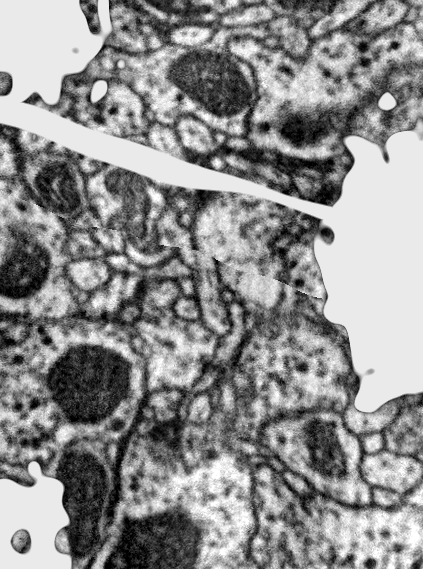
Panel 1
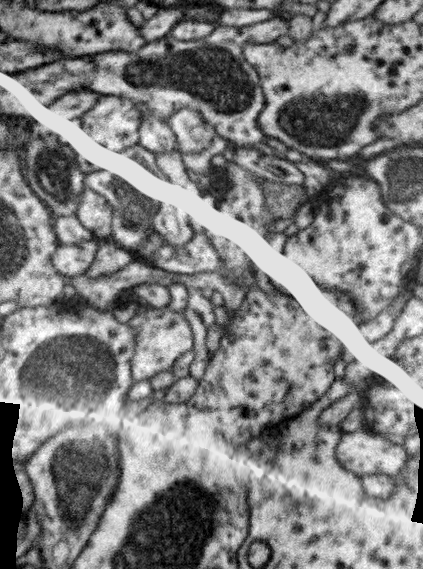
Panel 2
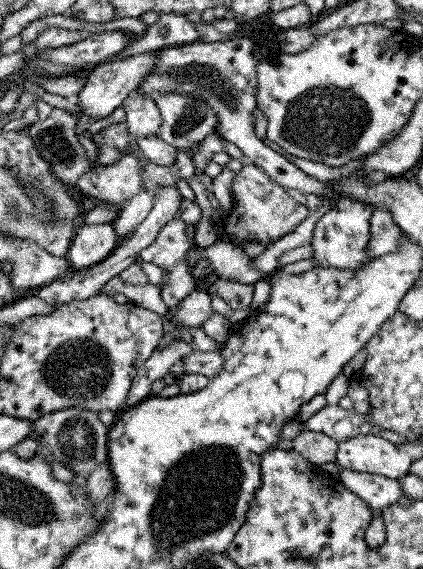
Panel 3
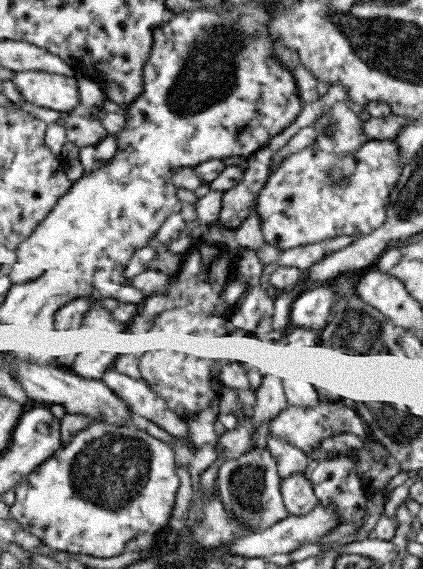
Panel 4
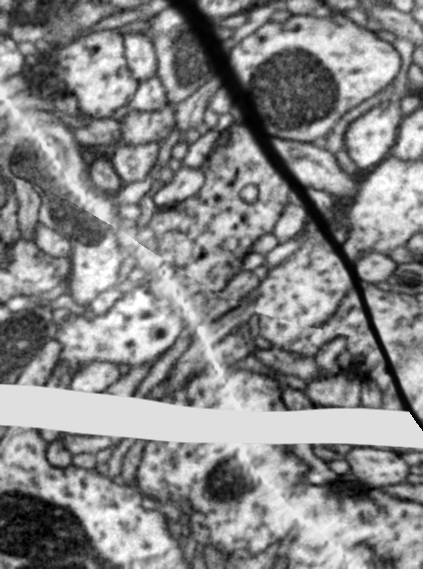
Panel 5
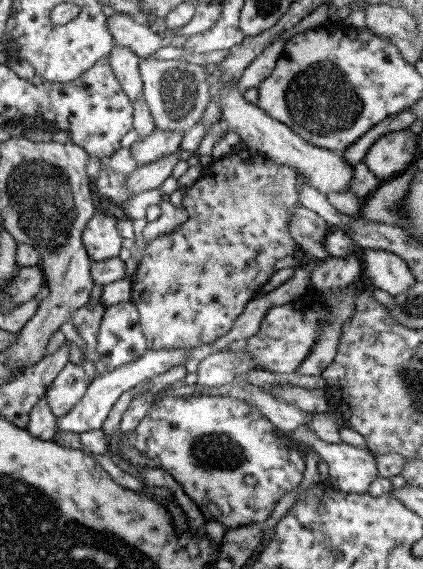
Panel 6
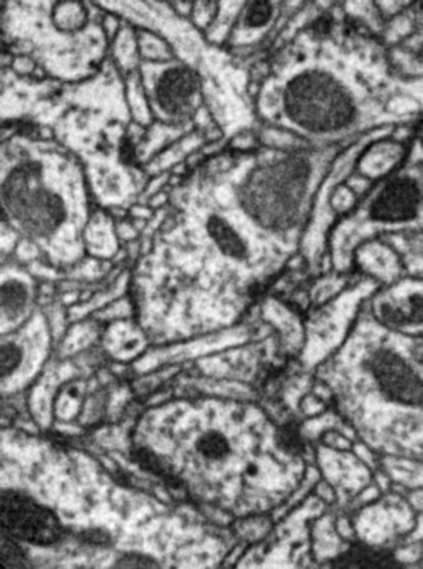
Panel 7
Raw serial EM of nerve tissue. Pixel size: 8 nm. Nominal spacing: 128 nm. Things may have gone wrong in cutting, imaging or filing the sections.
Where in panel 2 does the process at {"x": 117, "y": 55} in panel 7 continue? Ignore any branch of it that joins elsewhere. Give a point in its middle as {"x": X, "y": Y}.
{"x": 153, "y": 134}

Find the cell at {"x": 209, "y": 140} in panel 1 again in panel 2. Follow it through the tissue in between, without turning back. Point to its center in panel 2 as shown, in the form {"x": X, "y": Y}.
{"x": 192, "y": 134}

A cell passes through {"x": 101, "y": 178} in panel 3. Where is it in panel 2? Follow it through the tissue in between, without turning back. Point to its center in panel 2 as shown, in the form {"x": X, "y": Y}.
{"x": 93, "y": 211}

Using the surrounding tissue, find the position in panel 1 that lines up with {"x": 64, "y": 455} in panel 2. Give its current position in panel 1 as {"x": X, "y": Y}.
{"x": 70, "y": 459}

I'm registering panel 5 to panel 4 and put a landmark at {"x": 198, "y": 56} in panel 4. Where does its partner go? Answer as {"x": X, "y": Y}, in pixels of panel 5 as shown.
{"x": 233, "y": 517}

